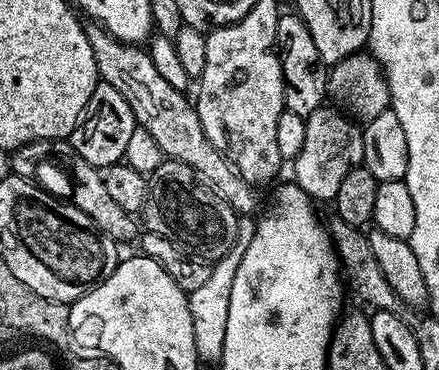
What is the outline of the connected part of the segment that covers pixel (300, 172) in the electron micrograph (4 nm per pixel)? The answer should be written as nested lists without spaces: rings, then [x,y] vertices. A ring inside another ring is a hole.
[[[322,107],[305,118],[307,136],[303,139],[303,149],[291,162],[292,180],[314,202],[332,202],[333,197],[343,184],[347,171],[358,168],[363,162],[362,126],[353,118],[346,116],[340,109]]]

